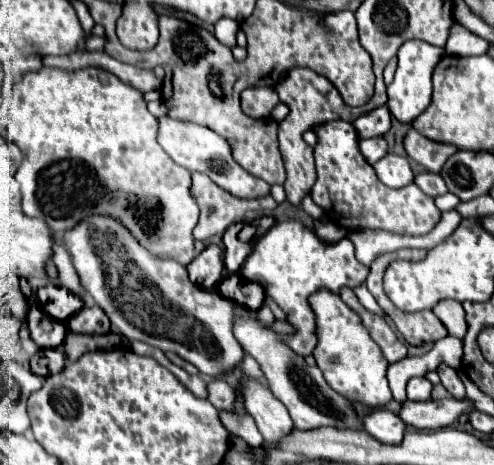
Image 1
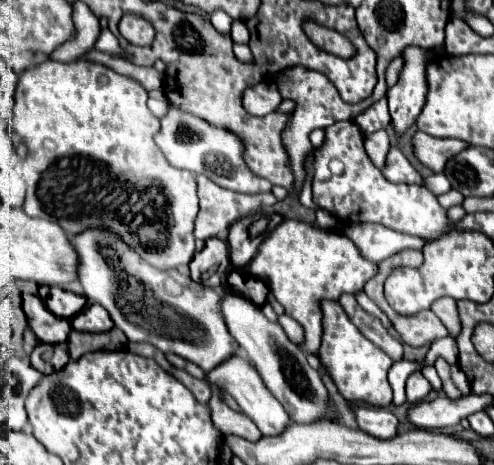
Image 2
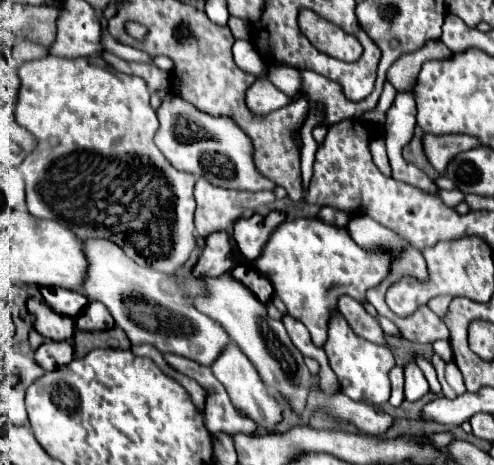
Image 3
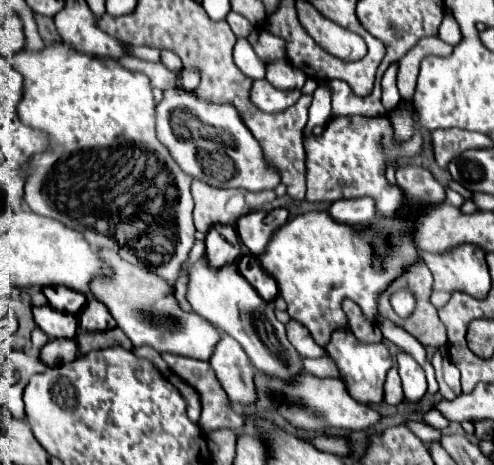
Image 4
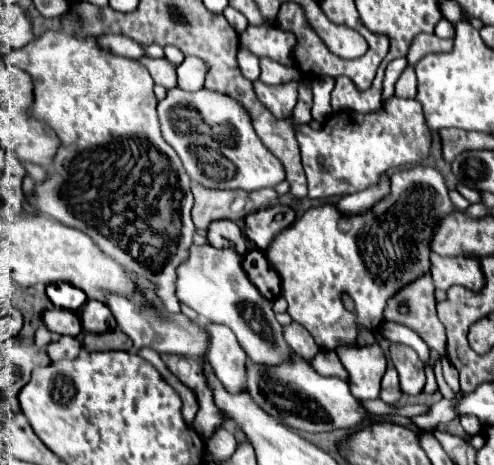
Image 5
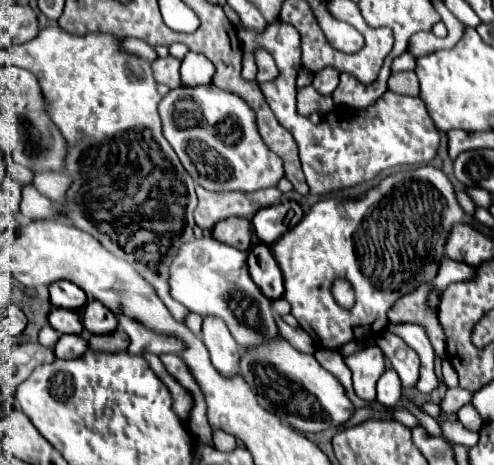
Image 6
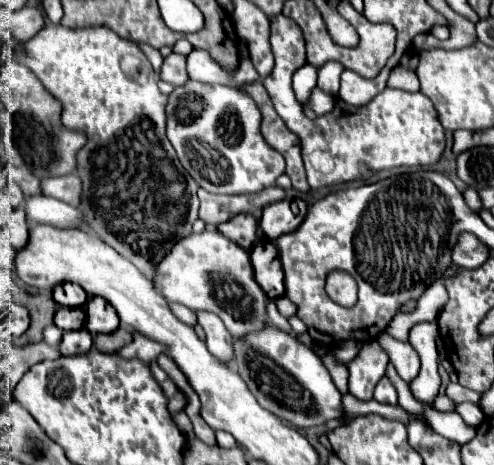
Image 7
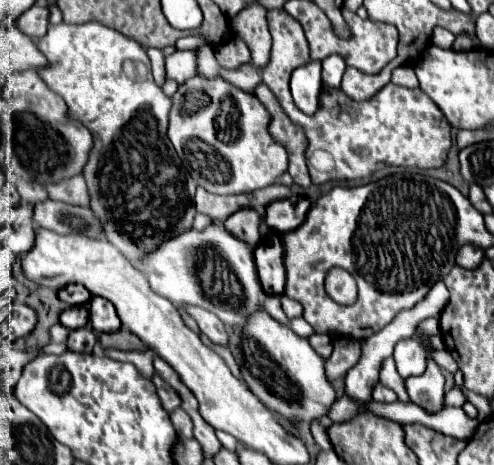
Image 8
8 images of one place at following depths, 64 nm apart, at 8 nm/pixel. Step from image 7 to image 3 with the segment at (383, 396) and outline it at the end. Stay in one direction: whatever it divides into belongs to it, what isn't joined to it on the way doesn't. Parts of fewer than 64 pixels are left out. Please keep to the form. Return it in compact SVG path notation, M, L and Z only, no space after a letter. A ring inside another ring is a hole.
M394 366L390 370L390 384L392 384L390 404L400 406L404 400L404 366Z

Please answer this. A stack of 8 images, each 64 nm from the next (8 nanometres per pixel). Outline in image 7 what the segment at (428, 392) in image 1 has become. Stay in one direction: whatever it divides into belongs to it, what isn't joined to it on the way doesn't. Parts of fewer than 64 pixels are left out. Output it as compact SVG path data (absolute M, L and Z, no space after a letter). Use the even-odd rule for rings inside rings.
M382 332L378 336L378 342L380 346L386 350L390 362L394 364L398 376L404 380L404 382L412 382L416 378L416 372L420 370L420 358L418 358L418 352L408 344L408 342L402 342L402 340L396 340L392 338L388 332Z

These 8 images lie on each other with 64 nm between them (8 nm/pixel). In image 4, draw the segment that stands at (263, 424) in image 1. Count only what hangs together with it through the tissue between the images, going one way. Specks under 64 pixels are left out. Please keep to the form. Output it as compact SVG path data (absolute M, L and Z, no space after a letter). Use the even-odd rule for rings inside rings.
M222 334L222 340L210 358L210 366L214 368L216 378L224 386L232 404L252 406L258 402L254 384L256 372L252 364L248 364L248 356L244 356L240 344L236 344L236 340L232 340L228 334Z

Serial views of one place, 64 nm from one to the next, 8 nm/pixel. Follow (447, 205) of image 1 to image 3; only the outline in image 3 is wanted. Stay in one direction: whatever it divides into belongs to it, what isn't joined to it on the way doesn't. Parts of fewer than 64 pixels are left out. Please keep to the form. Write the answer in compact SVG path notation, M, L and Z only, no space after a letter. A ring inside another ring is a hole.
M442 190L438 196L440 196L442 202L448 204L450 208L456 206L456 204L460 204L460 202L464 202L464 194L462 194L460 190Z

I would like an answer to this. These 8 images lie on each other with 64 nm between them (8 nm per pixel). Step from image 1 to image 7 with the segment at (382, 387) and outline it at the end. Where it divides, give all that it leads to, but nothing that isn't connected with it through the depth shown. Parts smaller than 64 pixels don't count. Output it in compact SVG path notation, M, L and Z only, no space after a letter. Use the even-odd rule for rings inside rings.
M374 340L364 344L358 356L352 360L352 364L348 364L350 394L356 396L358 400L372 400L374 388L378 380L384 376L386 366L388 366L388 356L380 348L380 344L376 344Z

